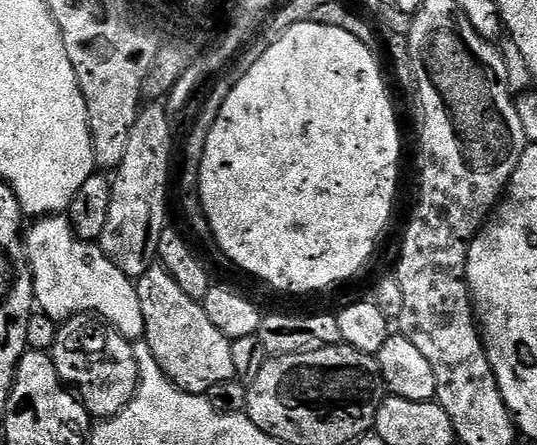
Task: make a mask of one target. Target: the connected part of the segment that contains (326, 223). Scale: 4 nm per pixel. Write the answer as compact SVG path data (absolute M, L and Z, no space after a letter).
M296 23L287 25L285 33L276 41L270 42L258 54L251 69L245 70L239 76L238 82L230 86L228 99L220 107L220 115L216 123L212 123L212 131L208 131L208 139L204 143L204 155L200 163L198 172L198 199L202 203L202 212L205 216L209 232L214 232L214 237L218 240L220 248L226 252L226 257L230 261L235 261L246 273L251 273L254 277L259 277L266 285L271 285L274 289L283 289L286 293L318 293L321 289L330 289L333 285L338 285L341 281L346 281L349 277L354 277L370 261L370 256L374 253L374 244L378 241L378 236L386 229L386 224L390 221L390 212L394 209L394 196L398 193L398 164L402 161L402 133L398 130L398 117L394 114L394 105L390 102L390 93L386 90L386 81L382 78L382 69L378 66L378 61L374 58L374 53L358 38L357 32L349 33L340 31L340 27L328 27L320 23Z

